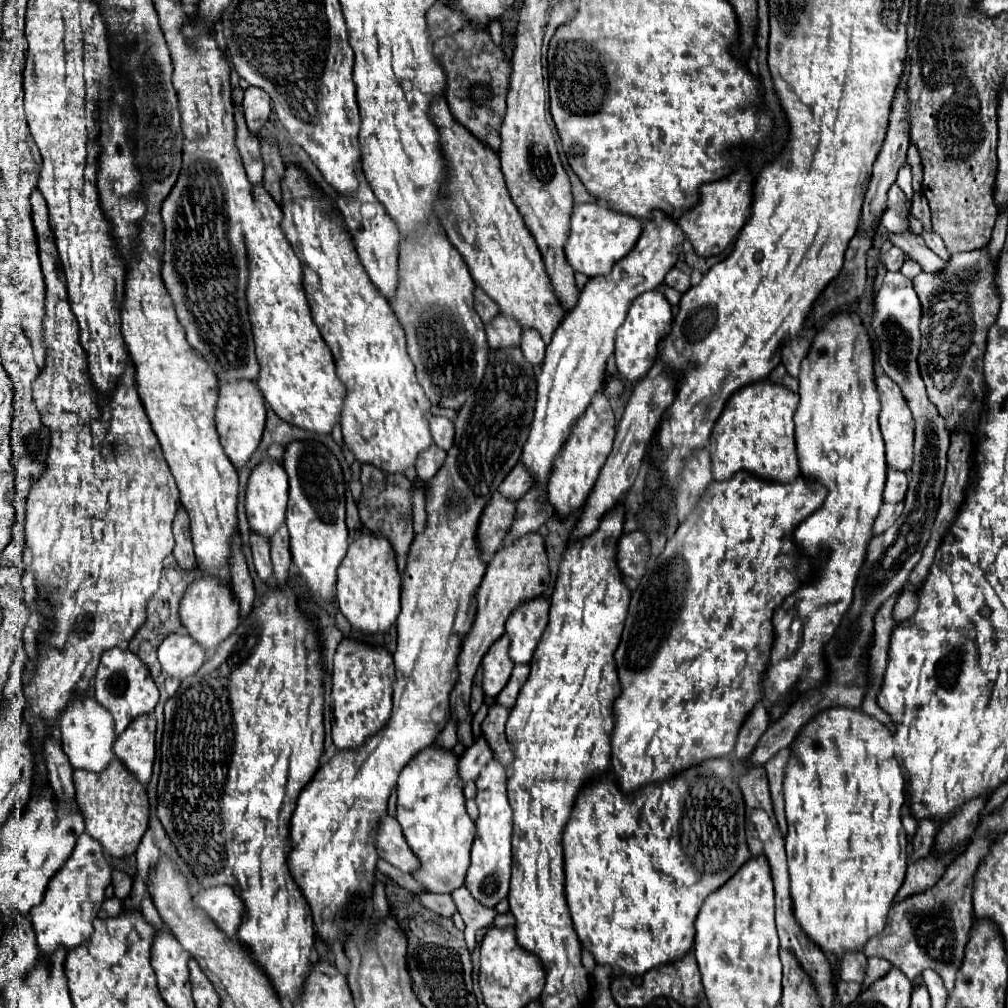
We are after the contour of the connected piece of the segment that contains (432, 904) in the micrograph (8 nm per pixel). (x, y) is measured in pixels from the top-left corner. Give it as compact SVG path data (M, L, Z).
M421 893L421 895L417 895L417 897L419 897L419 901L421 901L421 903L423 903L427 909L431 909L431 911L435 911L435 913L439 913L439 915L453 917L453 913L457 911L457 907L455 907L455 903L453 903L451 895Z

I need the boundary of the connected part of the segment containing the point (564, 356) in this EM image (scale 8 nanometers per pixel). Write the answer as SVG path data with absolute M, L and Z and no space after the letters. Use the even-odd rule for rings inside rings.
M653 213L633 251L617 265L613 265L613 269L607 275L597 275L587 281L577 307L565 315L563 323L555 331L553 341L547 345L545 363L537 377L535 417L521 457L535 481L549 481L553 461L561 445L569 437L573 423L587 409L591 397L603 387L607 359L613 355L615 349L615 331L625 321L629 305L635 297L639 297L645 291L657 289L665 281L665 275L673 269L677 261L675 247L683 239L685 233L679 229L673 217Z

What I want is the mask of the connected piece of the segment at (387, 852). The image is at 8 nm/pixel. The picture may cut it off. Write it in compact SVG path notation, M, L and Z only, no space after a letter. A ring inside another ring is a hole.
M385 817L379 825L377 853L403 873L413 873L413 869L417 869L417 857L413 857L413 851L409 851L409 845L401 833L401 825L397 825L393 817Z

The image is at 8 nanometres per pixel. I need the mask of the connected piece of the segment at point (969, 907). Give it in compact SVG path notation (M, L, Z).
M977 837L967 851L957 857L943 877L927 891L911 895L903 899L901 903L893 905L889 909L889 935L887 935L887 925L869 945L865 945L863 953L865 955L875 955L881 959L887 959L891 967L901 969L911 981L917 979L923 969L933 969L935 973L941 975L945 981L947 991L953 991L955 975L961 967L963 953L965 953L965 943L969 939L969 929L973 925L973 875L989 851L993 839L989 837Z

